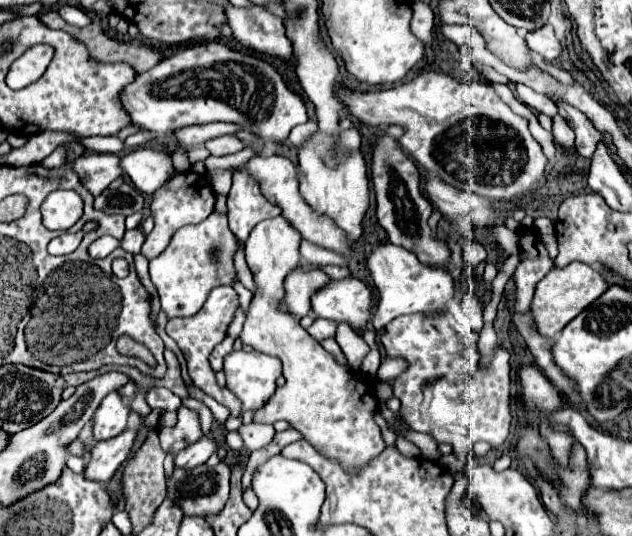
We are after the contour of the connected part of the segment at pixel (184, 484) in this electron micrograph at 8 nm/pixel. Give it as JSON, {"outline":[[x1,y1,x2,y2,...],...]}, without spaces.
{"outline":[[222,461,214,467,200,465,192,471,174,469,172,481,166,481,168,497,178,501,184,513,198,517,216,515,226,505,228,479,230,467]]}

